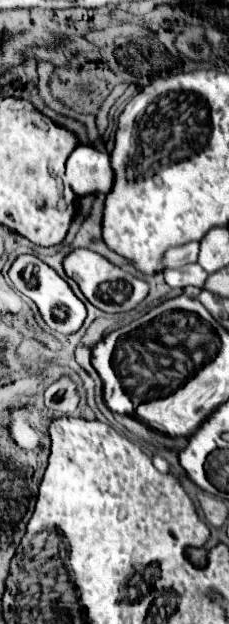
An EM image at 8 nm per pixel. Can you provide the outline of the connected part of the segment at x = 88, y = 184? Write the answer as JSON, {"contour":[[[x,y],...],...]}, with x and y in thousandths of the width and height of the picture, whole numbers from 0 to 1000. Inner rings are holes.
{"contour":[[[336,234],[293,253],[293,288],[336,314],[476,308],[493,298],[476,250],[424,244],[406,234]]]}

